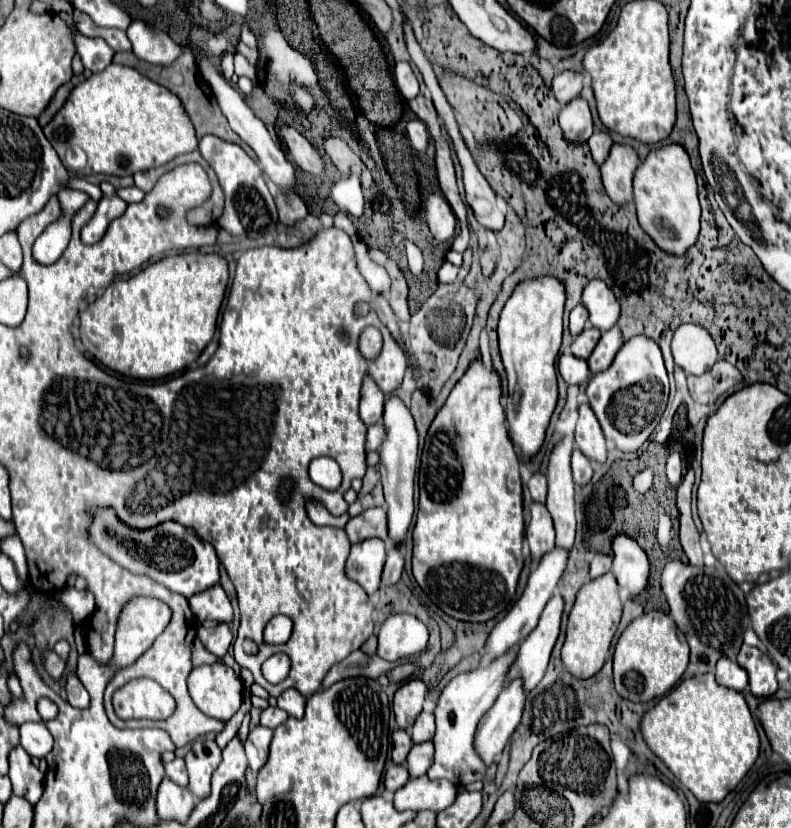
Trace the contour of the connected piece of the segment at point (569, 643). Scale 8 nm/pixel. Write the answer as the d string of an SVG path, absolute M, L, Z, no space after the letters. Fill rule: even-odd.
M607 572L607 574L587 582L585 588L581 588L581 592L577 594L575 606L569 614L567 638L565 638L565 644L561 650L563 666L573 676L591 678L603 668L613 634L617 632L617 626L621 620L621 612L623 612L623 602L619 598L619 586L617 586L613 572Z

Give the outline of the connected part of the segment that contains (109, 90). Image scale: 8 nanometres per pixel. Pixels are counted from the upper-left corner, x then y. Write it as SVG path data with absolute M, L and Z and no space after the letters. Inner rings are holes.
M109 64L103 72L89 76L85 82L77 84L63 108L53 116L49 124L43 126L43 132L57 154L63 158L65 148L81 146L87 152L87 168L81 174L117 174L117 176L133 176L135 172L149 170L161 164L167 164L179 154L187 154L197 148L195 128L189 124L181 100L173 96L165 86L141 76L135 68Z

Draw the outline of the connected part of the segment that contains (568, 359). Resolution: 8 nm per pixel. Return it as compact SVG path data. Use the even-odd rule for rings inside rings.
M561 354L559 358L559 374L567 384L579 384L585 378L589 378L589 366L583 358L577 358L573 354Z

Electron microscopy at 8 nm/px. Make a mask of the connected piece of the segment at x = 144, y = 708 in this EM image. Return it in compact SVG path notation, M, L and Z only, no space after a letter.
M137 678L113 694L113 708L123 720L144 717L164 720L174 713L175 700L151 678Z

